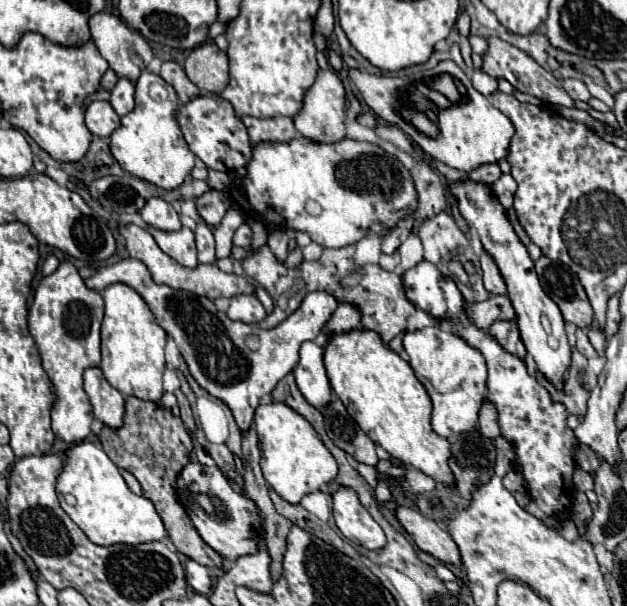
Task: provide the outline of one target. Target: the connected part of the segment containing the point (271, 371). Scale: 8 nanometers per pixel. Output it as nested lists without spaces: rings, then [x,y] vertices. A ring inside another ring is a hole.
[[[133,258],[105,266],[95,276],[85,280],[89,288],[99,292],[113,282],[125,282],[145,298],[157,318],[157,324],[177,342],[193,378],[201,388],[205,388],[215,398],[221,398],[231,408],[239,430],[247,430],[251,426],[253,412],[259,406],[261,398],[265,394],[271,394],[275,384],[299,362],[301,342],[317,340],[337,308],[337,298],[333,294],[323,290],[309,292],[303,298],[301,306],[289,318],[285,318],[285,322],[271,330],[263,330],[257,324],[231,320],[225,312],[219,312],[215,304],[205,296],[173,290],[165,284],[155,284],[147,268]]]

